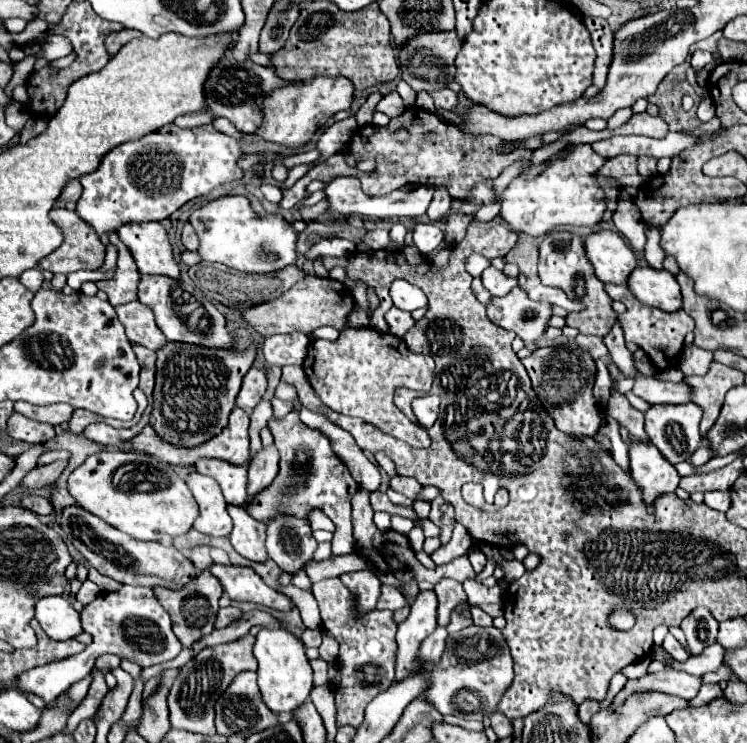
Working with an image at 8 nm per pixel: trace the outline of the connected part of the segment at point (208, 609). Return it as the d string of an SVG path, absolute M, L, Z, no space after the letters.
M203 571L201 575L197 575L191 583L187 583L179 591L169 591L163 587L155 589L155 597L165 607L165 611L171 615L173 633L177 635L177 639L183 641L183 647L191 647L195 641L199 641L201 637L205 637L213 631L215 615L219 609L217 601L221 597L221 593L223 593L223 589L221 589L217 577L213 577L209 571Z

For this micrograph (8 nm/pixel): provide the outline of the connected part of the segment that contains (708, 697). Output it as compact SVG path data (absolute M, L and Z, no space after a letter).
M703 683L701 689L699 689L699 695L691 701L691 705L701 707L701 705L705 705L705 703L709 703L715 697L721 697L721 695L723 695L723 691L721 691L720 685L717 685L717 683Z

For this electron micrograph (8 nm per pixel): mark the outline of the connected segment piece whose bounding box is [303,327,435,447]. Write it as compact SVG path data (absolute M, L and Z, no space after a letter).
M371 327L343 329L337 341L311 341L303 369L317 397L333 411L349 417L361 417L411 447L431 445L425 427L413 423L393 403L393 391L401 385L417 391L429 391L435 369L433 357L411 353L403 339L379 333Z

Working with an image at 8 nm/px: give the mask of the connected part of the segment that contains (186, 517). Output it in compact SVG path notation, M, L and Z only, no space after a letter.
M101 451L91 455L81 467L77 467L69 475L69 491L85 511L101 517L115 529L143 541L161 541L165 535L185 535L197 519L197 501L189 491L187 483L175 473L175 469L161 463L157 457L137 451Z

